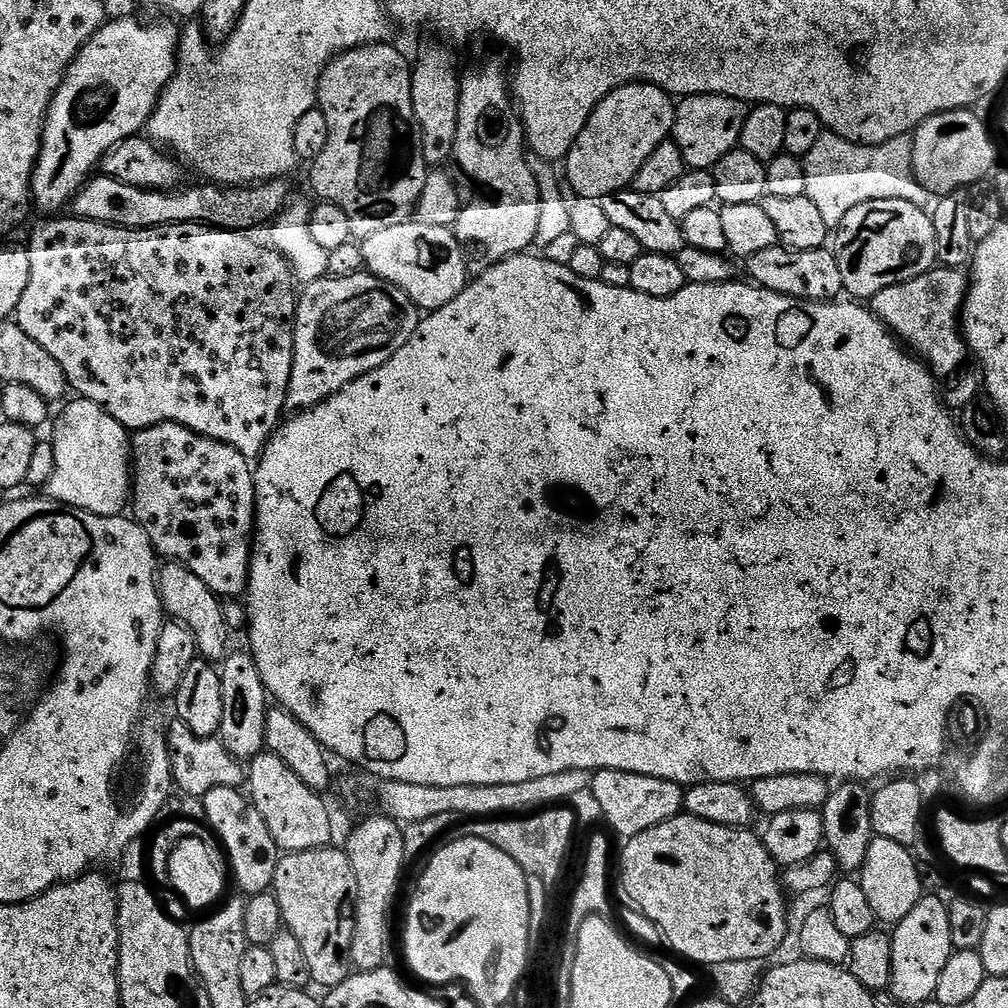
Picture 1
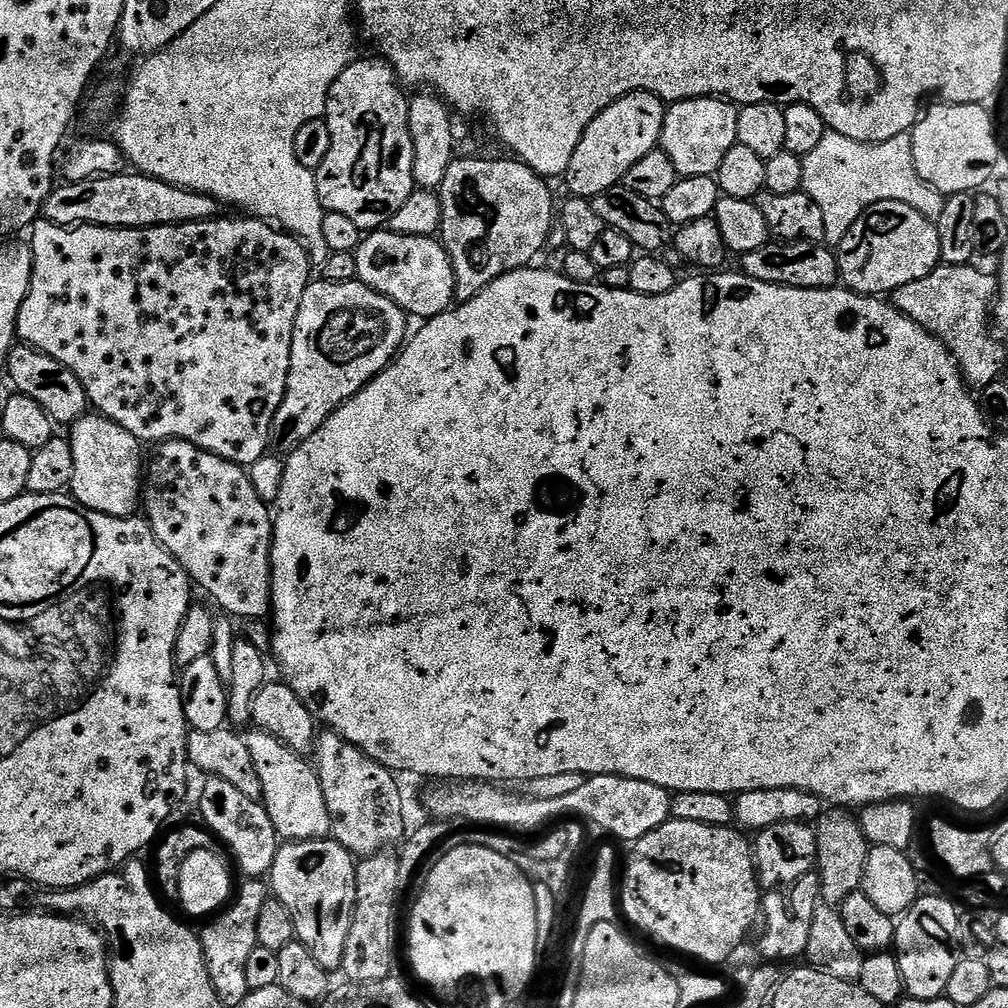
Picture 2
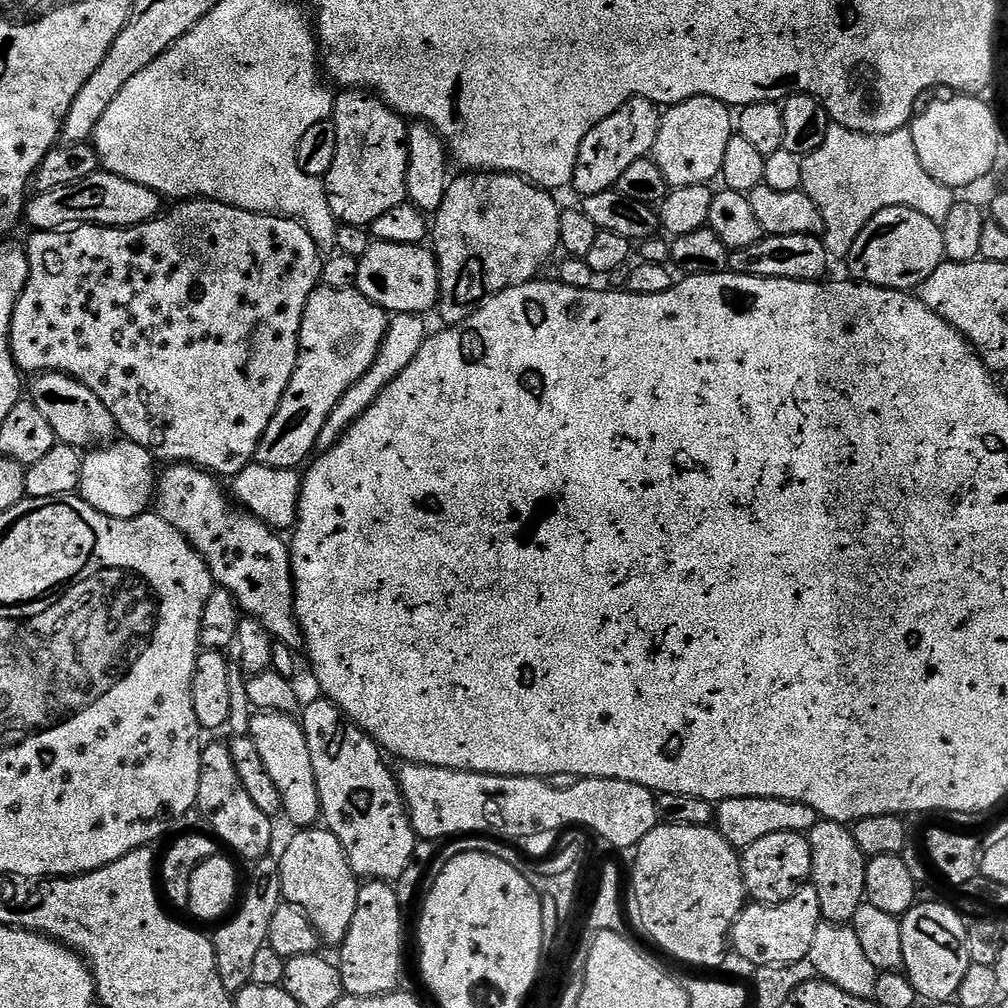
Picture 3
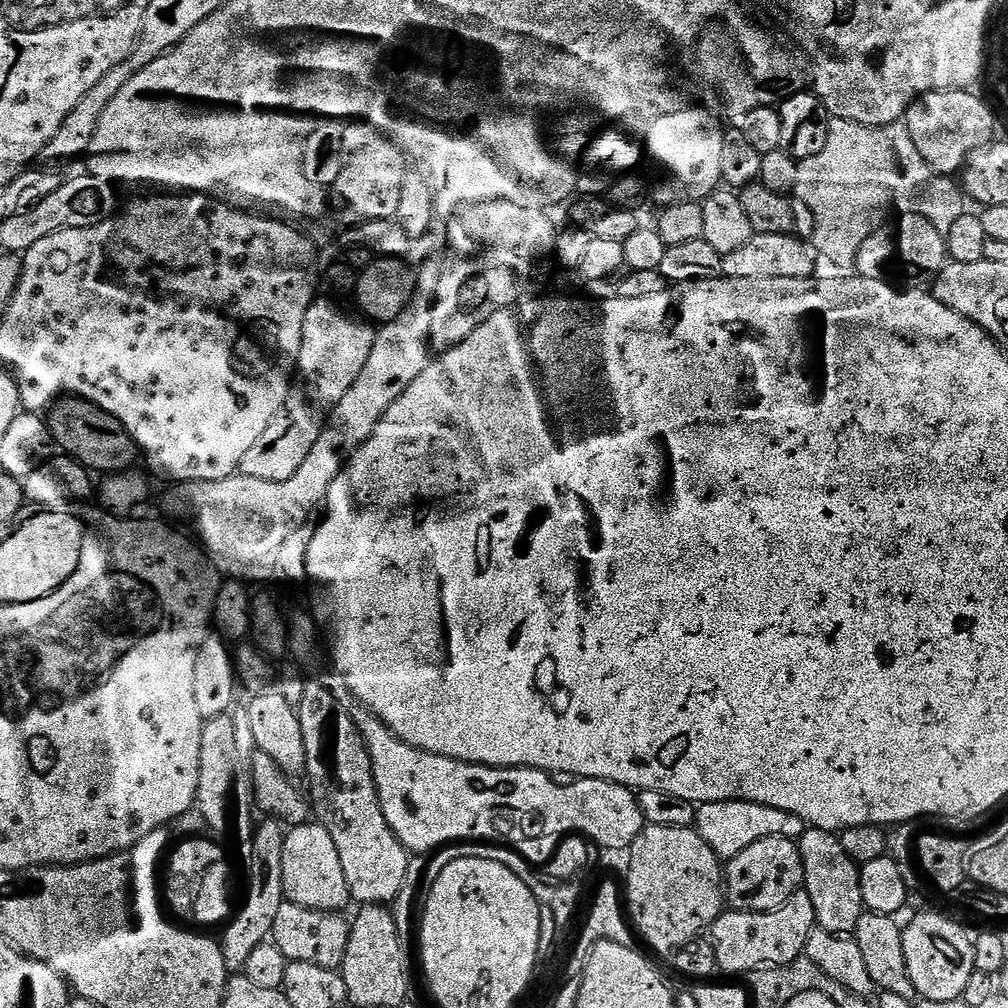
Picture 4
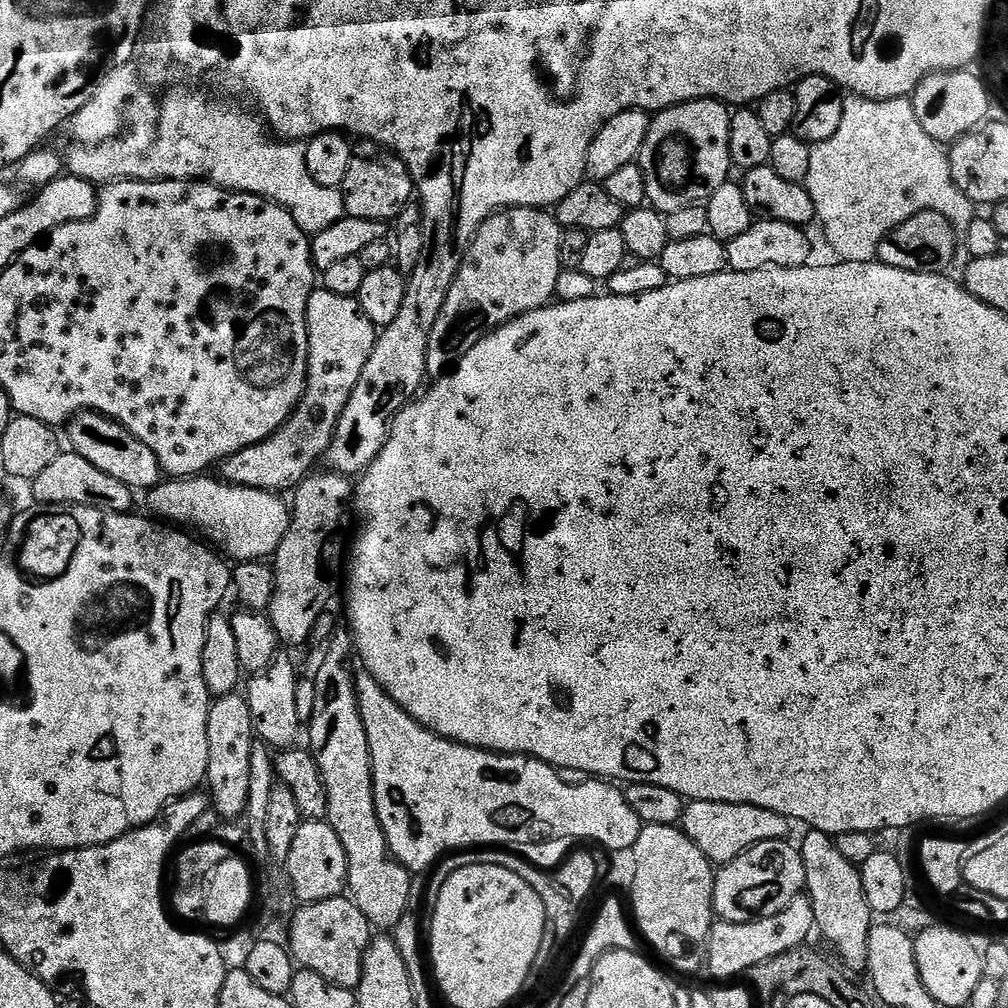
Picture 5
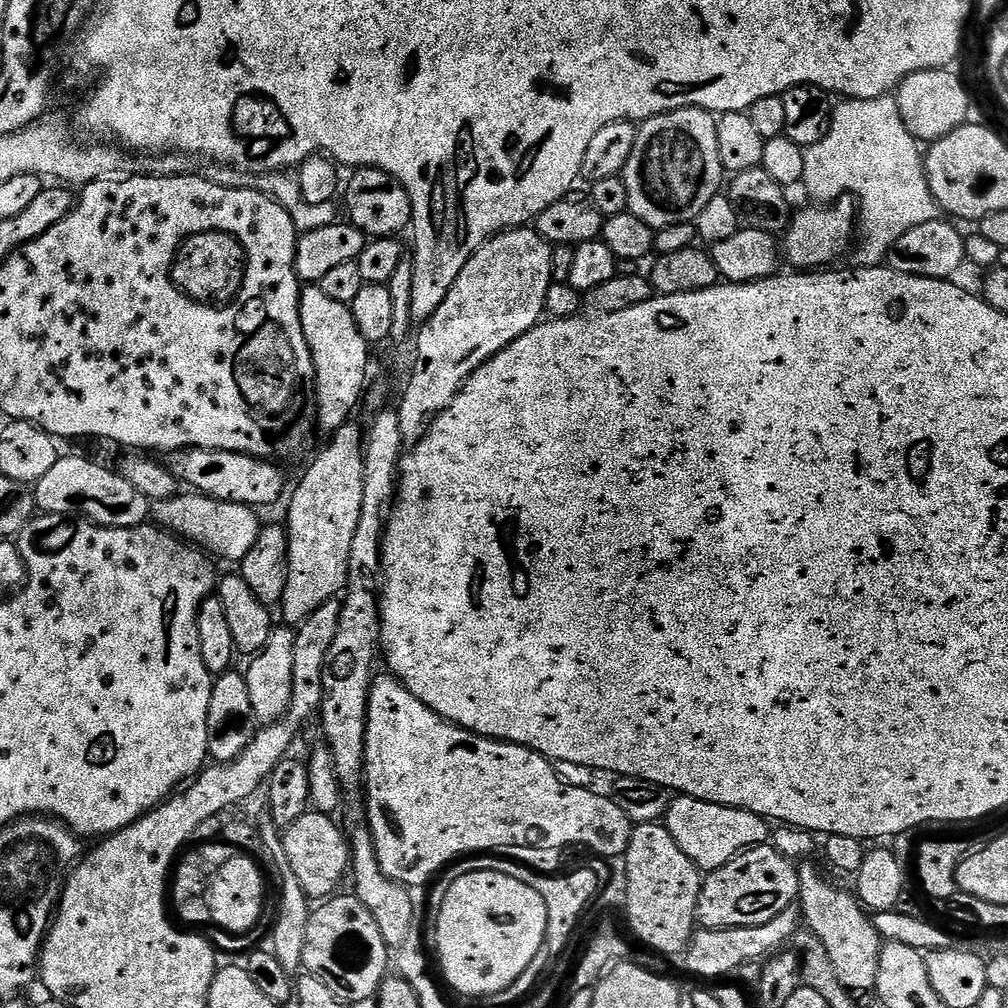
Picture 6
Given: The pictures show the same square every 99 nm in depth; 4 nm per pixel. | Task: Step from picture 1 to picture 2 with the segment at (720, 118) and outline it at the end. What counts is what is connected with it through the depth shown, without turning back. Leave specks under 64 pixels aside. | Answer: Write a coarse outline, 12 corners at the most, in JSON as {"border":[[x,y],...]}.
{"border":[[667,105],[659,147],[677,177],[715,176],[736,145],[737,105]]}

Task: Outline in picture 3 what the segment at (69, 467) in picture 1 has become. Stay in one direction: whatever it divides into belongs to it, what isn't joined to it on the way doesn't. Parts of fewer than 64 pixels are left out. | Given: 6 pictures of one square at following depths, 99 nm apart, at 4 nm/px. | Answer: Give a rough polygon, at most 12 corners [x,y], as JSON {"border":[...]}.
{"border":[[127,438],[80,461],[78,494],[110,518],[149,511],[152,453]]}

